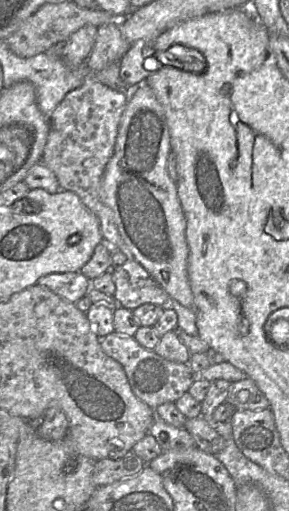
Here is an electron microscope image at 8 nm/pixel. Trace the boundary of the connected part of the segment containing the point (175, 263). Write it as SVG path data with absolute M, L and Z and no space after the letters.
M114 155L108 161L102 178L101 200L114 214L114 221L117 225L123 250L129 258L141 264L151 277L167 292L169 298L178 301L181 305L193 308L194 297L188 279L187 265L189 247L186 240L186 218L177 193L156 187L127 165L116 162Z

